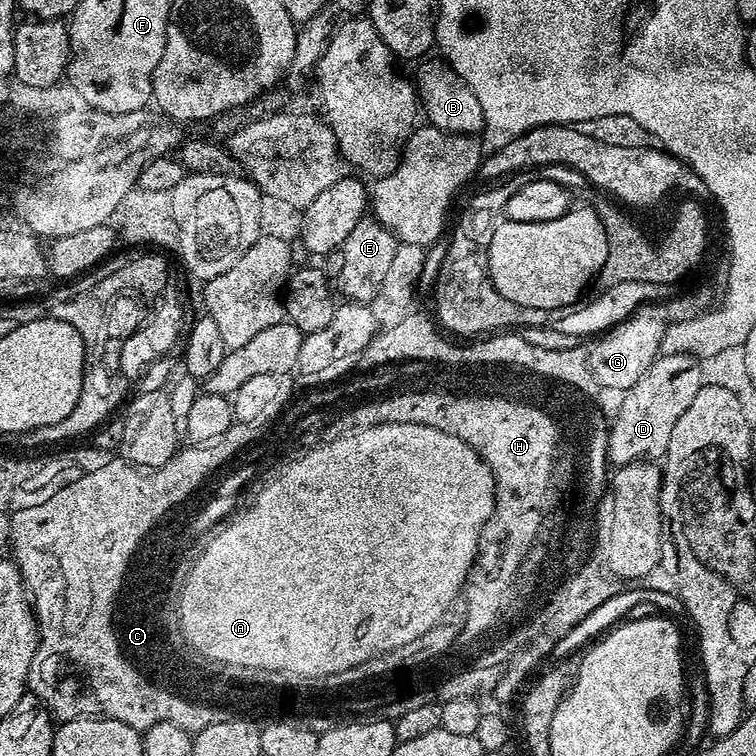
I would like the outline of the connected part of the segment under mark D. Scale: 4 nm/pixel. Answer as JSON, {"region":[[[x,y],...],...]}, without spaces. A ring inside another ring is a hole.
{"region":[[[660,354],[650,370],[634,382],[619,397],[620,409],[612,420],[612,429],[606,432],[607,459],[613,465],[632,464],[635,460],[663,457],[668,450],[670,434],[674,434],[674,422],[682,418],[686,406],[694,402],[694,394],[702,387],[699,378],[700,360],[686,354],[666,356]]]}

